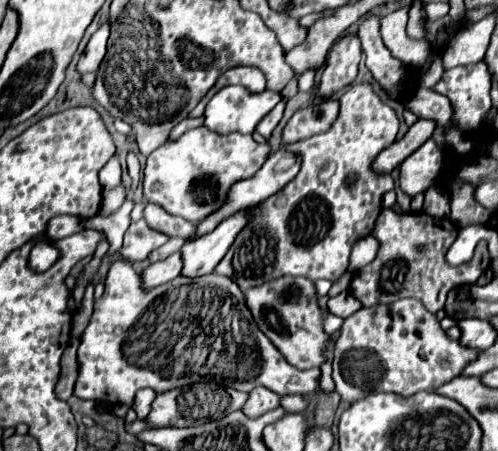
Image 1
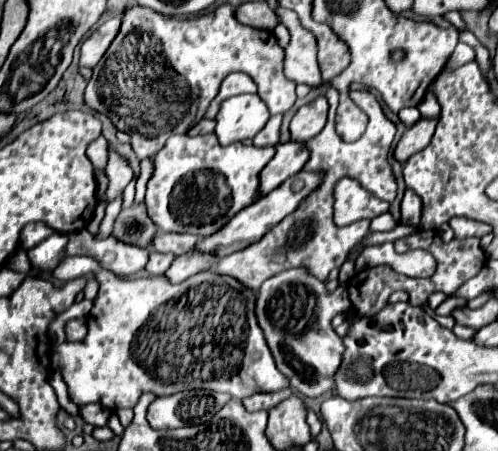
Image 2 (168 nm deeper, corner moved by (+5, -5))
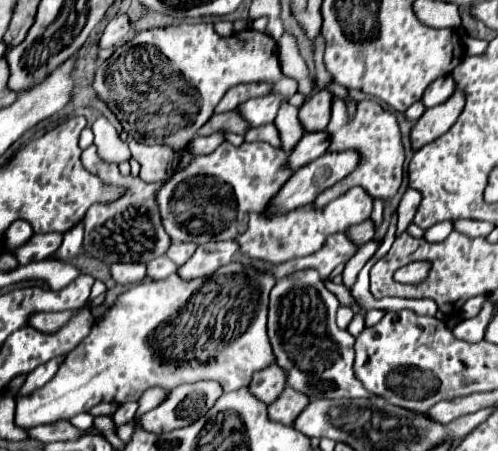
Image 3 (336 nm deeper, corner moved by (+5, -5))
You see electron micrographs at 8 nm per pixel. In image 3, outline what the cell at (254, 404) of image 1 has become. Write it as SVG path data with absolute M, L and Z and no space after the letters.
M276 361L266 369L254 373L254 379L250 383L250 391L264 403L272 403L282 393L284 387L286 387L286 371Z

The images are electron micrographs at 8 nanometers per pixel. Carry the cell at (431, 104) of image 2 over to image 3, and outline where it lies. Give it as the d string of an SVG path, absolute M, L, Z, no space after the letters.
M450 75L438 77L438 81L432 81L430 87L426 89L426 93L422 97L422 103L430 109L430 107L436 107L436 105L444 103L452 93L454 93L454 79Z

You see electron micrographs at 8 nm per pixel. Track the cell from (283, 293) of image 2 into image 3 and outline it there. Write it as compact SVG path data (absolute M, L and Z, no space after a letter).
M314 269L298 271L282 277L270 293L268 337L278 365L288 371L288 385L306 393L310 399L350 399L374 397L354 377L354 337L336 325L336 309L340 307Z

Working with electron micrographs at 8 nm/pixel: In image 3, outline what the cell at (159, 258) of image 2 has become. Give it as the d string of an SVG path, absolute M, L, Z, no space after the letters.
M158 257L148 263L148 277L150 279L166 279L178 271L178 265L174 265L168 257Z

